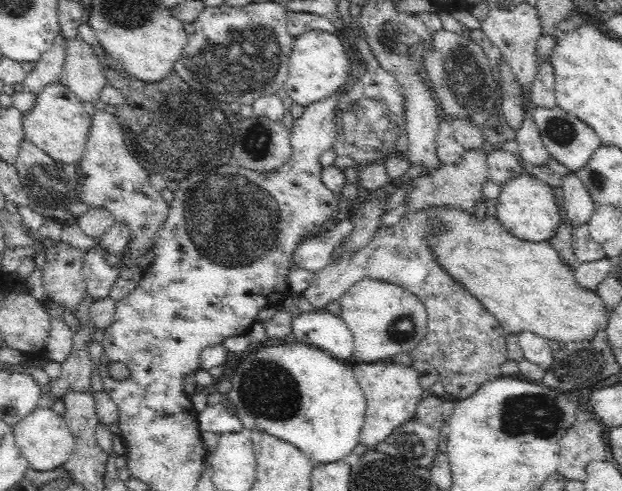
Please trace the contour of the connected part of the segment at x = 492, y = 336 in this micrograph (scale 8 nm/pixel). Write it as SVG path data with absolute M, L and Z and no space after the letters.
M427 208L414 213L407 212L396 225L380 226L372 240L362 250L348 257L344 253L337 259L331 259L322 270L315 272L314 280L302 293L302 296L312 306L326 307L328 302L338 300L349 288L364 279L384 281L410 291L424 305L427 322L426 336L408 354L412 361L420 360L434 366L439 374L439 382L445 389L446 397L460 401L472 396L480 385L502 376L501 366L509 359L506 352L507 332L502 328L500 321L490 314L480 300L472 296L465 286L454 280L436 260L431 244L429 244L429 236L432 231L445 233L448 229L443 222L439 222L435 216L431 216Z

